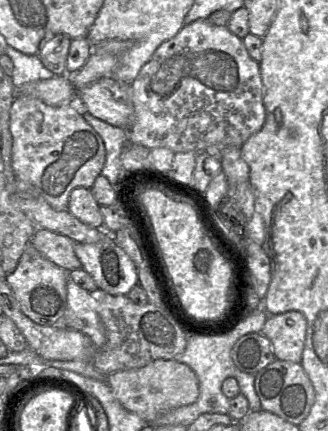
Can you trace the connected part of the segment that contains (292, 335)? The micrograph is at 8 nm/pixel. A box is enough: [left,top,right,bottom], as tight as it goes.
[261,311,307,363]

